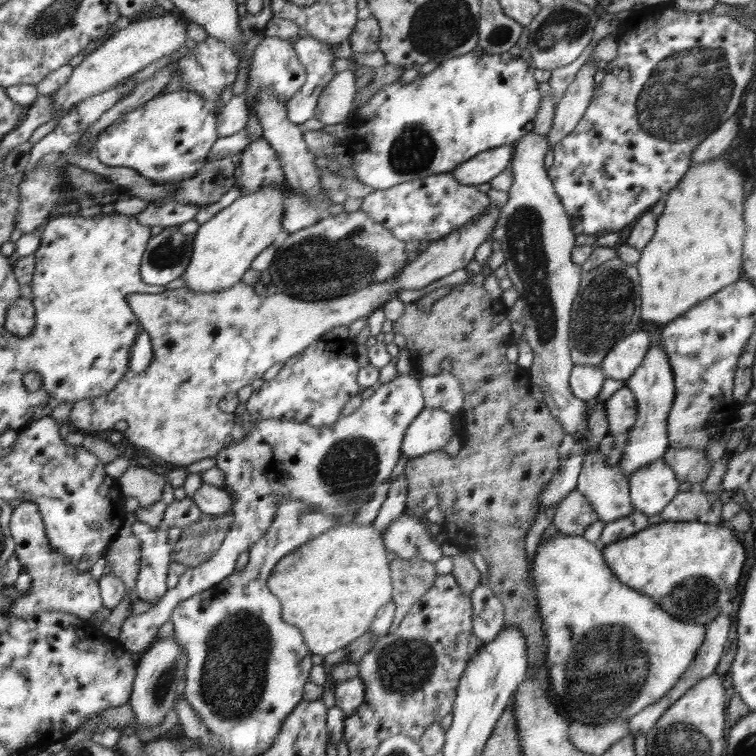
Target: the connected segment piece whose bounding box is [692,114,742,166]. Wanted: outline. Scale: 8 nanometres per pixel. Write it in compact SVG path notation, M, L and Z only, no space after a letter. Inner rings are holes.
M742 114L730 116L720 128L711 132L704 142L698 144L697 150L694 150L693 154L692 164L694 166L721 156L731 146L732 140L736 138L739 130L738 125L740 124L741 116Z

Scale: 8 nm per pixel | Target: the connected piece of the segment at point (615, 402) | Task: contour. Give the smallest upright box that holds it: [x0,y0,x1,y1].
[604,386,637,435]

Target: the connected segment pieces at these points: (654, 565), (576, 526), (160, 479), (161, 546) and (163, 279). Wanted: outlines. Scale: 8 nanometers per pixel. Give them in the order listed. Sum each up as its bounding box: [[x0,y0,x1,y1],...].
[[602,518,746,623],[553,490,598,536],[117,464,165,508],[131,521,171,605],[141,225,195,287]]

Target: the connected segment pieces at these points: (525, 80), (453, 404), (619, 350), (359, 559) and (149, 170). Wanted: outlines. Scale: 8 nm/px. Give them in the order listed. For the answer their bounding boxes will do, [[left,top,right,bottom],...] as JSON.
[[343,46,543,191],[420,371,464,415],[601,331,652,381],[270,521,392,656],[96,91,216,184]]

